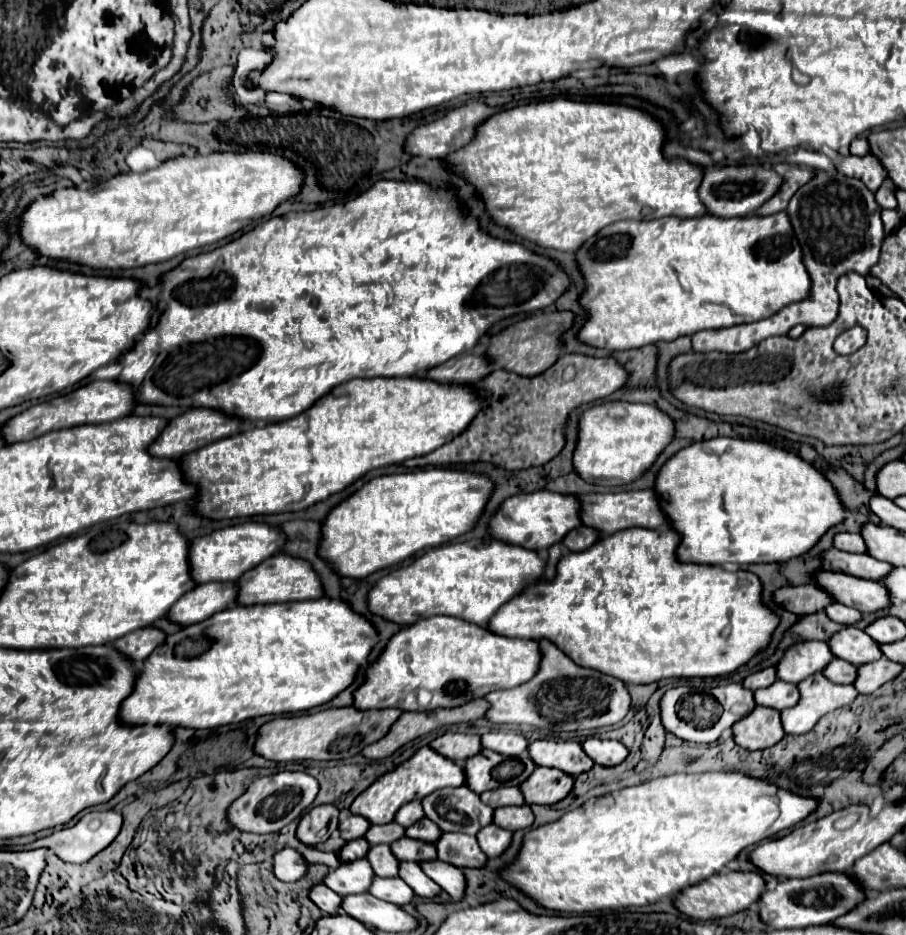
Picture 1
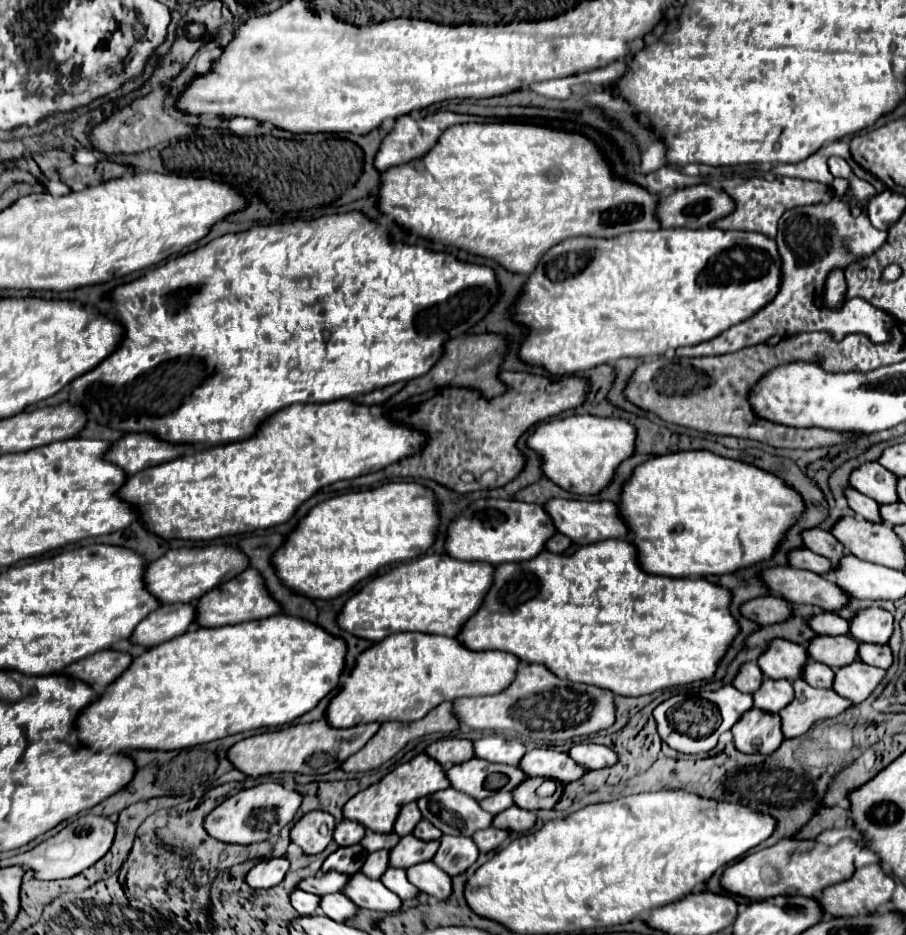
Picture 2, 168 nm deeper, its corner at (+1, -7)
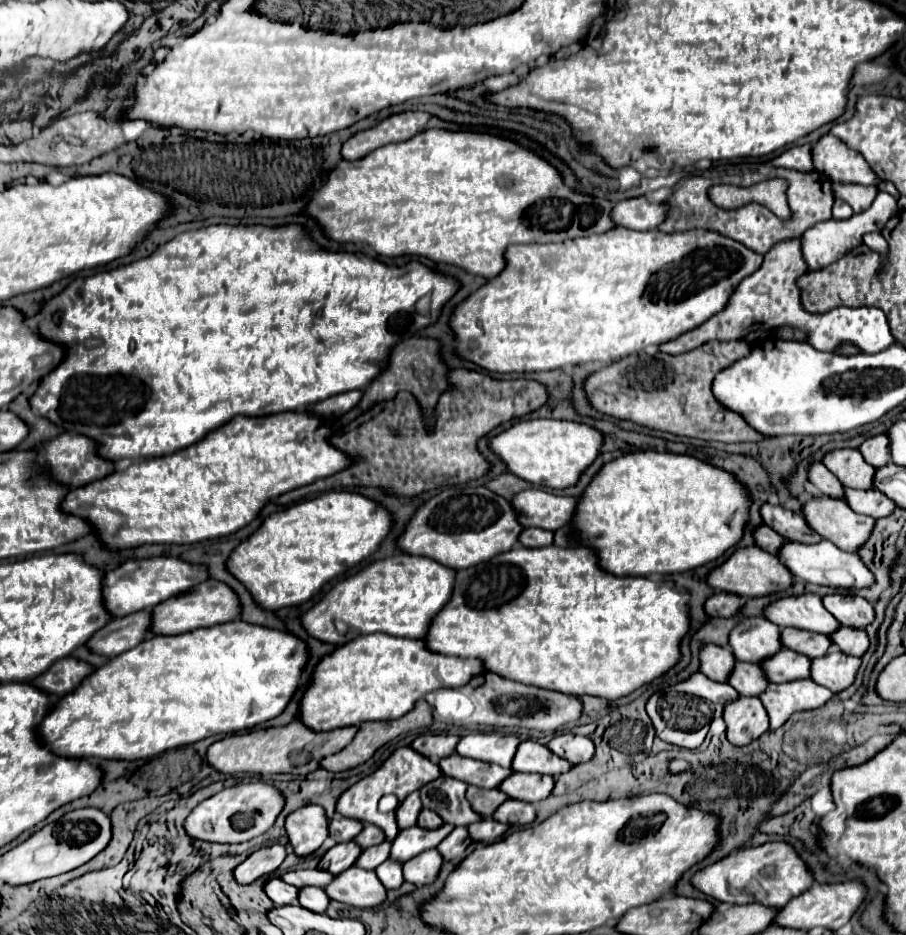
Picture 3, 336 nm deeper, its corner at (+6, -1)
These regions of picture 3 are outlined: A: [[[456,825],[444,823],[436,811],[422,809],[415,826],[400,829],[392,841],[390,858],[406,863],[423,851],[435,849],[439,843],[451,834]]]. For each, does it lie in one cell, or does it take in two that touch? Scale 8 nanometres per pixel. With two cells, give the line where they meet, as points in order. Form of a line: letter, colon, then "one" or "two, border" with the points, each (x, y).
A: two, border (444, 823), (436, 828), (425, 828), (416, 825)

